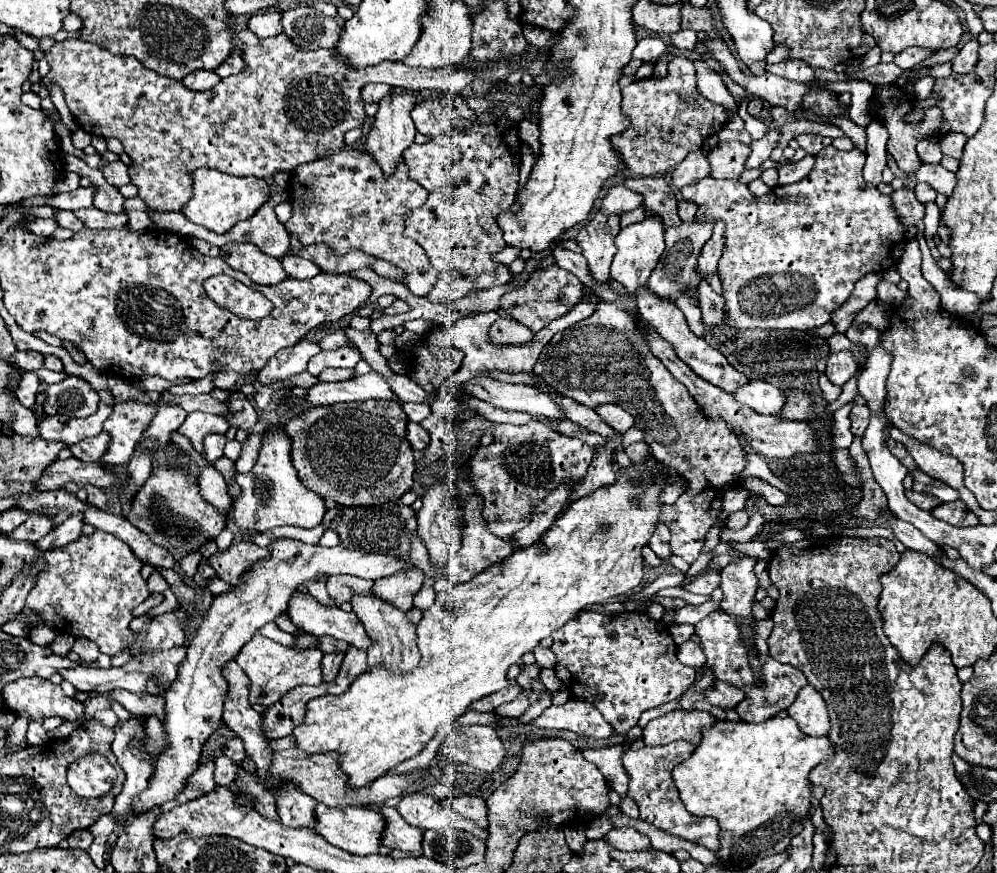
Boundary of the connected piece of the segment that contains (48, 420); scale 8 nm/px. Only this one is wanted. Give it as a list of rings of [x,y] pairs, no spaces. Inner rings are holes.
[[[101,401],[97,413],[85,419],[69,419],[65,415],[45,415],[43,421],[39,423],[39,435],[47,441],[61,441],[67,447],[71,447],[87,437],[99,435],[111,411],[113,407]]]

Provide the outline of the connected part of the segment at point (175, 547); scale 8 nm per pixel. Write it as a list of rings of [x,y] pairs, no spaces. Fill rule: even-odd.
[[[187,467],[153,471],[141,491],[135,495],[127,519],[131,521],[131,525],[147,533],[157,545],[169,549],[175,559],[183,559],[191,551],[199,549],[201,543],[215,539],[227,523],[225,515],[221,515],[215,507],[203,501],[203,497],[199,495],[199,487],[187,475]]]

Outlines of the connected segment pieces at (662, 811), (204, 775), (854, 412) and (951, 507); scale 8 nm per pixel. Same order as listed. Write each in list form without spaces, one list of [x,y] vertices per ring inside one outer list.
[[[673,741],[673,743],[665,743],[665,745],[655,745],[655,747],[643,747],[639,751],[629,749],[623,755],[623,767],[629,775],[629,791],[627,797],[631,797],[637,807],[639,807],[639,817],[659,829],[663,829],[669,835],[687,839],[691,843],[703,845],[711,851],[719,851],[721,849],[721,841],[719,841],[719,823],[713,817],[697,817],[687,813],[685,805],[681,805],[681,799],[677,797],[677,787],[675,781],[669,777],[675,761],[683,761],[685,757],[689,757],[689,753],[693,753],[695,745],[689,741]]]
[[[207,761],[203,765],[199,765],[199,769],[193,773],[193,777],[187,779],[185,787],[181,789],[181,793],[173,799],[173,801],[167,801],[165,805],[159,805],[159,811],[161,813],[169,813],[173,807],[181,805],[181,803],[187,803],[191,799],[197,799],[199,795],[203,793],[209,793],[213,791],[217,785],[213,781],[213,761]]]
[[[855,405],[851,409],[851,433],[857,437],[863,437],[867,425],[869,425],[869,407],[867,405]]]
[[[961,499],[951,501],[951,503],[941,503],[931,513],[933,513],[933,517],[937,517],[941,521],[947,521],[951,525],[957,525],[957,527],[979,525],[979,517]]]

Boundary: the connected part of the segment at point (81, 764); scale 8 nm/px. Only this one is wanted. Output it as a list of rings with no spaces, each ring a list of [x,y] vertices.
[[[89,753],[77,759],[67,773],[69,787],[79,797],[105,795],[113,787],[115,777],[117,777],[117,771],[109,765],[109,761],[105,761],[105,757],[95,753]]]

